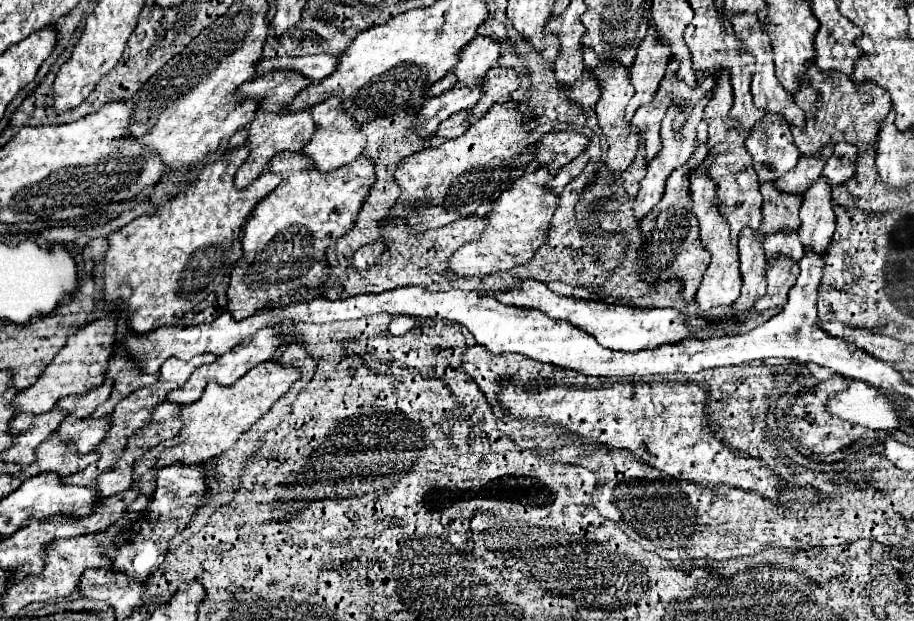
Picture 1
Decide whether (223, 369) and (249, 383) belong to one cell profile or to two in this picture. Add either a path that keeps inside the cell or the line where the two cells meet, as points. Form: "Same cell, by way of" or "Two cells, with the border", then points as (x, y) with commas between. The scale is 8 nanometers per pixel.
Two cells, with the border (181, 405), (197, 402), (201, 398), (204, 388), (209, 383), (215, 382), (224, 386), (232, 386), (254, 366), (276, 360)

